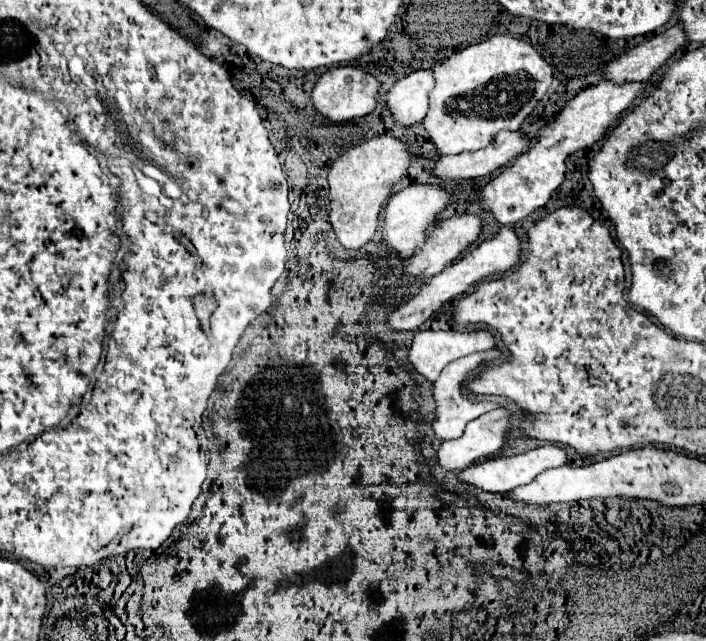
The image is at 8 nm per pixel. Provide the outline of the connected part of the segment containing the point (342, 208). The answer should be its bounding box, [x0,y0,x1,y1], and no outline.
[329,135,411,249]

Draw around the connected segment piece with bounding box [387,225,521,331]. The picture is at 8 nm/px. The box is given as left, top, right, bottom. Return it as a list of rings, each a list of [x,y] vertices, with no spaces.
[[[505,225],[505,227],[499,229],[499,233],[493,239],[483,241],[479,247],[469,251],[465,257],[461,257],[455,263],[451,263],[449,267],[445,267],[445,271],[431,277],[431,281],[415,297],[411,297],[407,303],[403,303],[401,307],[397,307],[395,311],[391,311],[387,315],[387,323],[393,329],[403,329],[403,331],[417,329],[427,319],[431,319],[435,313],[439,313],[445,303],[453,301],[457,295],[465,293],[467,289],[471,289],[479,281],[485,281],[493,275],[495,277],[505,275],[509,269],[513,269],[519,263],[519,259],[521,259],[521,239],[517,237],[517,233],[511,227]]]

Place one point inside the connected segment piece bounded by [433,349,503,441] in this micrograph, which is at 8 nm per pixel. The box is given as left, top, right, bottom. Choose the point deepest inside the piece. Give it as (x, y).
(454, 409)

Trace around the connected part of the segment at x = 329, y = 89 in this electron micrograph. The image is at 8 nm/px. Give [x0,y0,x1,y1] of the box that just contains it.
[311,67,381,123]

